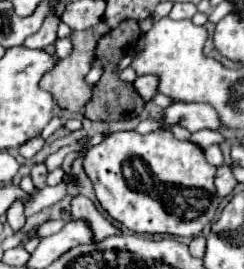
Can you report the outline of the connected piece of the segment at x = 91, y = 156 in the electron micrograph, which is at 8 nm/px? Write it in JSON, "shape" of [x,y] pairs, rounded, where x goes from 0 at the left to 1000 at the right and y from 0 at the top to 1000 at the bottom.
{"shape":[[[459,487],[418,532],[369,546],[336,576],[344,643],[385,688],[410,762],[443,799],[492,822],[549,866],[607,874],[713,874],[713,881],[811,881],[828,851],[877,814],[902,762],[902,732],[877,695],[885,621],[836,584],[836,561],[787,524],[738,524],[689,487],[631,487],[574,502],[566,487]]]}

